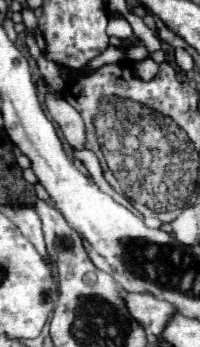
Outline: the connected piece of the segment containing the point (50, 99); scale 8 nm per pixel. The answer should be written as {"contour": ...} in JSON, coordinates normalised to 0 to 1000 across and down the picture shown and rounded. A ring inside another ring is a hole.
{"contour":[[[260,268],[230,274],[230,303],[240,303],[240,320],[250,320],[260,343],[300,360],[300,372],[310,372],[330,406],[350,412],[350,424],[370,435],[420,429],[430,366],[420,366],[420,349],[410,349],[400,326],[340,291],[310,291]]]}

